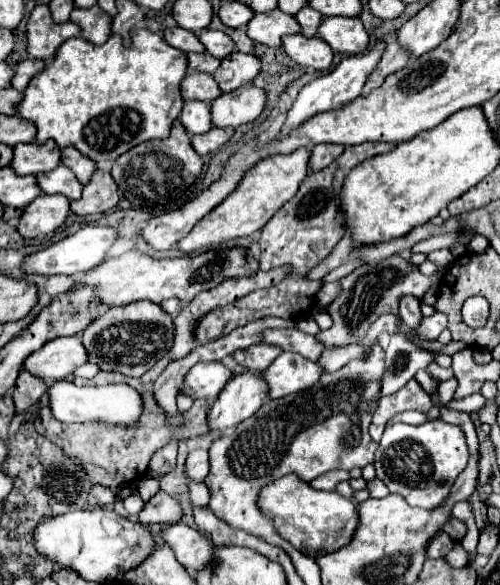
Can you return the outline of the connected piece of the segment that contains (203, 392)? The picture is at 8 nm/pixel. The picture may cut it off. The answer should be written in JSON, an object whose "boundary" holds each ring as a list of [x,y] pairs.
{"boundary":[[[220,361],[198,363],[186,373],[180,385],[180,393],[192,399],[216,399],[230,377],[232,371]]]}

